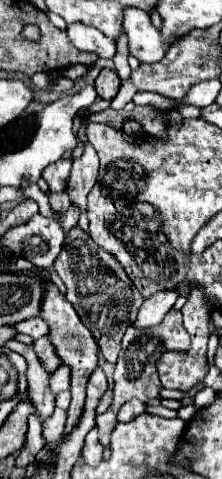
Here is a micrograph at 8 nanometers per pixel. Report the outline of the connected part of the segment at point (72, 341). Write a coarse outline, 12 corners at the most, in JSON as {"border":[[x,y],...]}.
{"border":[[50,282],[40,318],[72,366],[72,402],[62,436],[78,424],[98,346]]}

